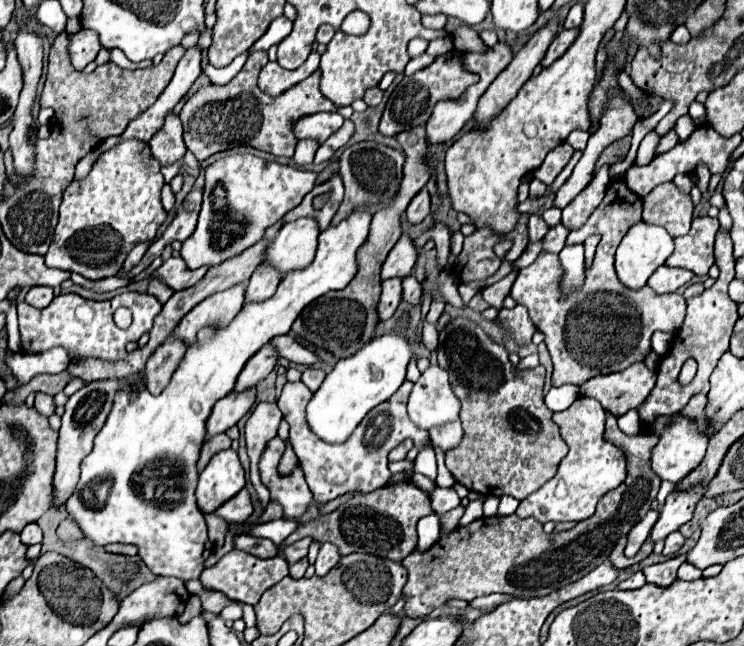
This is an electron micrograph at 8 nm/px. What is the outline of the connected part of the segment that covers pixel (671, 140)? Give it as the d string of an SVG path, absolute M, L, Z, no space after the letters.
M671 130L667 136L663 136L663 138L659 140L659 146L655 148L655 156L659 156L659 154L663 154L663 152L671 150L675 144L677 144L677 138L675 138L675 132Z

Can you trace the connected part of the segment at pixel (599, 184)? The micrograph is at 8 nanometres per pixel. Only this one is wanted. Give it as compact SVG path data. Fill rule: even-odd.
M603 166L594 176L593 182L563 210L563 224L567 224L567 228L577 230L581 228L587 218L591 216L591 212L601 204L605 190L609 186L609 170L610 166Z

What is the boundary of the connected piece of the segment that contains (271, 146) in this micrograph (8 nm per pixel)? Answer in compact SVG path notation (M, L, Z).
M251 52L243 70L231 82L227 82L225 86L215 86L215 84L203 86L185 102L179 114L183 122L183 142L199 162L235 146L251 146L269 152L273 156L291 158L299 142L293 132L293 124L299 118L315 112L337 110L319 92L319 70L309 78L305 78L303 82L289 88L279 98L267 96L257 86L259 70L265 64L267 64L267 52Z

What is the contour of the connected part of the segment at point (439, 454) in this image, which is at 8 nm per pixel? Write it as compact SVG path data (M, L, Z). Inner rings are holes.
M432 444L435 453L436 453L436 459L437 459L437 478L436 483L438 487L442 488L450 488L455 484L455 479L452 476L452 474L449 472L447 467L445 466L445 455L444 452L436 447L434 444Z

